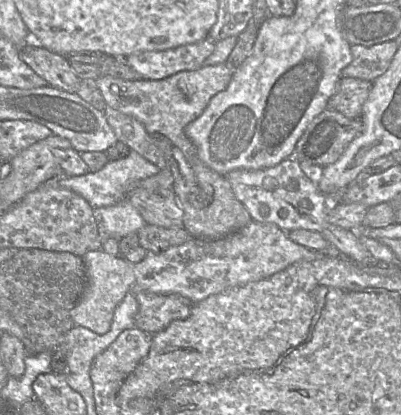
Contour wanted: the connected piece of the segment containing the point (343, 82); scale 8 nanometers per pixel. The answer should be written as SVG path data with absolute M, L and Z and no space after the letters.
M341 78L327 108L338 111L349 119L360 118L371 87L372 82L366 80Z

